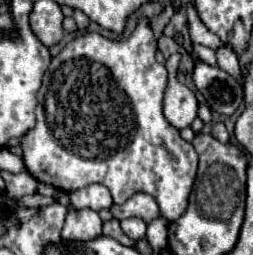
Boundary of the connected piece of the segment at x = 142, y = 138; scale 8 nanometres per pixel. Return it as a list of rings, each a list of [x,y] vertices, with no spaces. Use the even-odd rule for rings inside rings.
[[[141,21],[137,25],[137,29],[131,33],[131,37],[123,39],[123,41],[109,41],[109,39],[97,35],[97,33],[87,33],[87,35],[77,37],[71,43],[67,43],[63,47],[63,51],[57,57],[51,59],[51,65],[43,75],[43,85],[41,85],[39,95],[37,95],[37,125],[21,141],[25,169],[37,181],[51,183],[57,189],[67,191],[67,193],[75,191],[75,189],[81,189],[81,187],[89,187],[93,183],[101,183],[111,191],[111,197],[117,205],[123,205],[129,197],[133,197],[133,193],[147,193],[147,195],[155,197],[155,201],[161,209],[161,215],[167,221],[177,219],[187,209],[187,199],[189,199],[189,193],[191,193],[191,187],[193,187],[193,181],[195,181],[195,175],[197,175],[197,153],[195,153],[191,143],[181,139],[179,131],[163,115],[163,93],[167,89],[167,69],[165,69],[165,65],[155,61],[155,53],[157,53],[157,41],[153,37],[151,27],[145,21]]]

